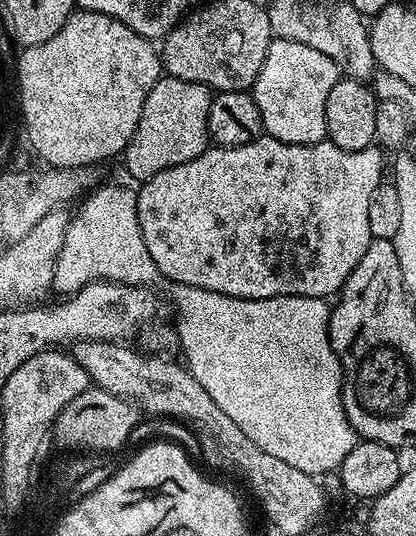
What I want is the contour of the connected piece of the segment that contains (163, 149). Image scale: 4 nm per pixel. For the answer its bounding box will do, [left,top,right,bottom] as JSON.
[122,77,213,181]

